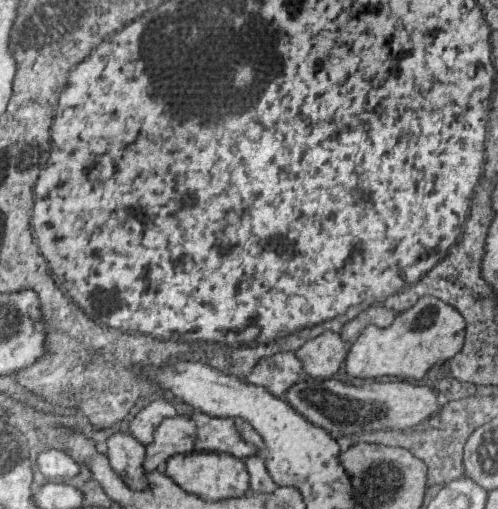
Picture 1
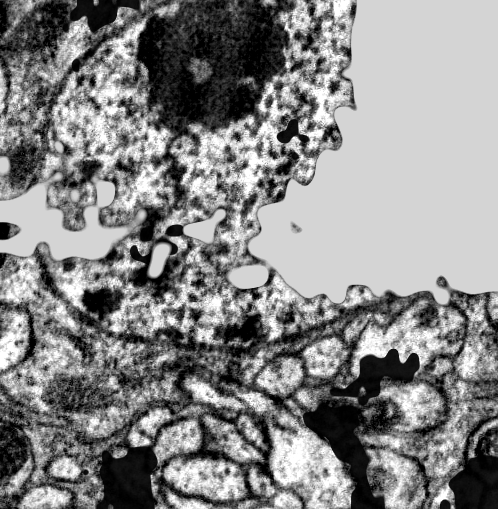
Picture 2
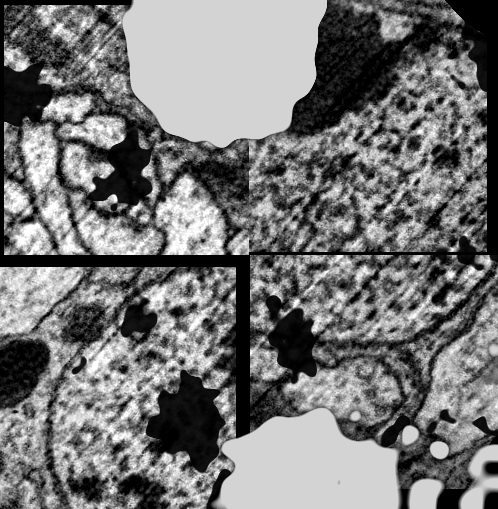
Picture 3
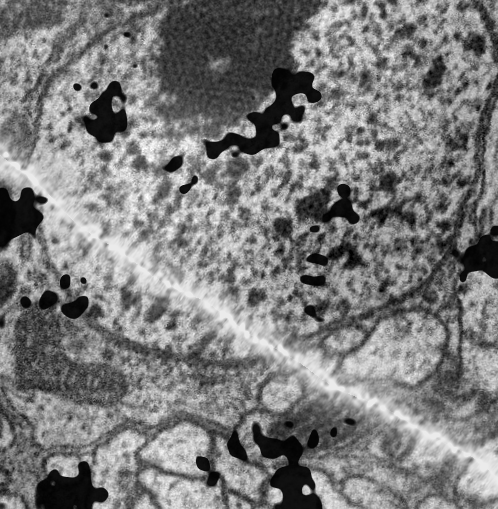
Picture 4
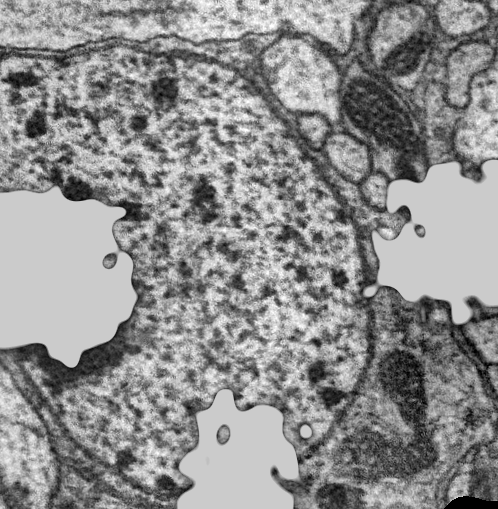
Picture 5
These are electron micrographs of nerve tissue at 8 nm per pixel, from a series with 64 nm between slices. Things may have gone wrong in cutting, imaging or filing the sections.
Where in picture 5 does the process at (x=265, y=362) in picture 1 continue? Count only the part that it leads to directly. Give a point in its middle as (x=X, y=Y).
(x=379, y=192)

